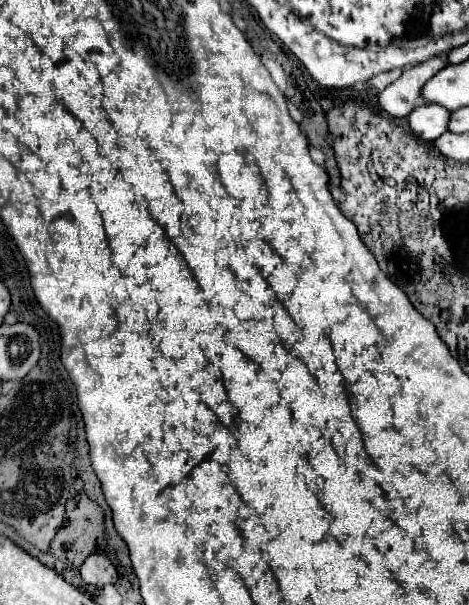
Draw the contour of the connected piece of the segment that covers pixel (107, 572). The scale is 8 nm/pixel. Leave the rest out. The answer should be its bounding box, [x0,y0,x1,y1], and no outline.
[81,555,117,587]

